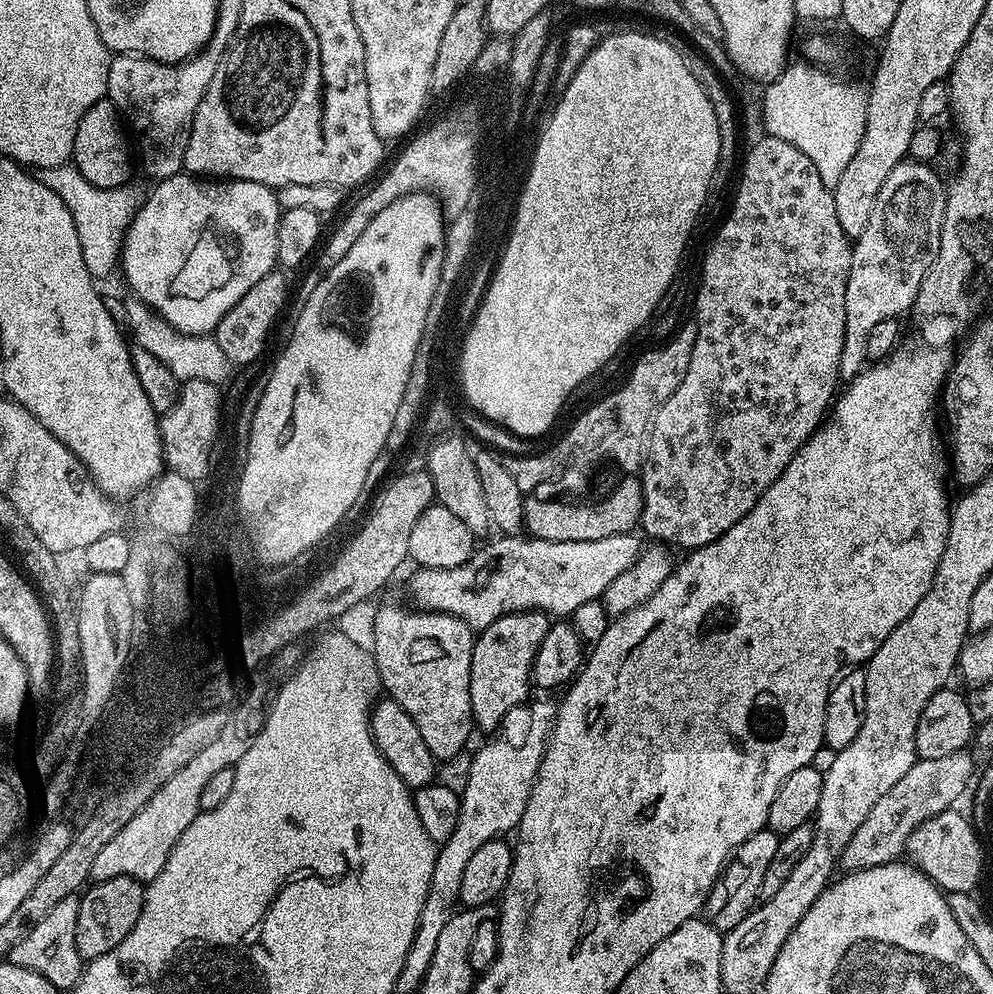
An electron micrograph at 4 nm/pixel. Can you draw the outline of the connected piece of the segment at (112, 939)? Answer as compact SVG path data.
M123 876L93 883L80 896L78 930L74 930L74 942L78 942L78 954L81 958L90 961L114 950L118 942L122 942L122 938L126 938L130 930L134 930L138 914L142 914L144 890L145 885L141 881Z

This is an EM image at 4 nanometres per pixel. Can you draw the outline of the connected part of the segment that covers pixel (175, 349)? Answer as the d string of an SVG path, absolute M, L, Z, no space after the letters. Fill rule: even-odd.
M137 298L124 300L126 310L126 328L134 341L135 347L147 350L159 358L168 369L174 370L174 374L180 381L197 380L198 382L210 382L217 386L224 386L224 383L231 378L234 372L234 365L226 354L222 354L222 346L211 335L206 336L184 336L166 318L162 318L148 304Z

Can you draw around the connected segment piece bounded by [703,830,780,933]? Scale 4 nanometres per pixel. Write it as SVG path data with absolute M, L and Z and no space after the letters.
M765 830L750 834L750 838L732 853L703 907L708 923L714 925L719 932L734 930L734 926L738 926L738 922L742 922L742 918L746 918L756 907L762 878L766 875L774 854L778 854L779 841L780 837L776 833Z

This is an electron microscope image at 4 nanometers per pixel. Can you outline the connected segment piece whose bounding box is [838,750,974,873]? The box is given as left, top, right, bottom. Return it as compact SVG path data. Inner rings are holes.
M965 750L946 754L946 758L917 758L914 766L874 802L870 814L866 814L866 822L854 830L854 838L846 842L838 864L845 873L857 872L863 868L873 868L883 864L897 863L905 855L910 834L922 822L934 818L938 814L949 811L952 804L964 791L969 791L973 783L971 751ZM969 783L969 786L968 786Z

